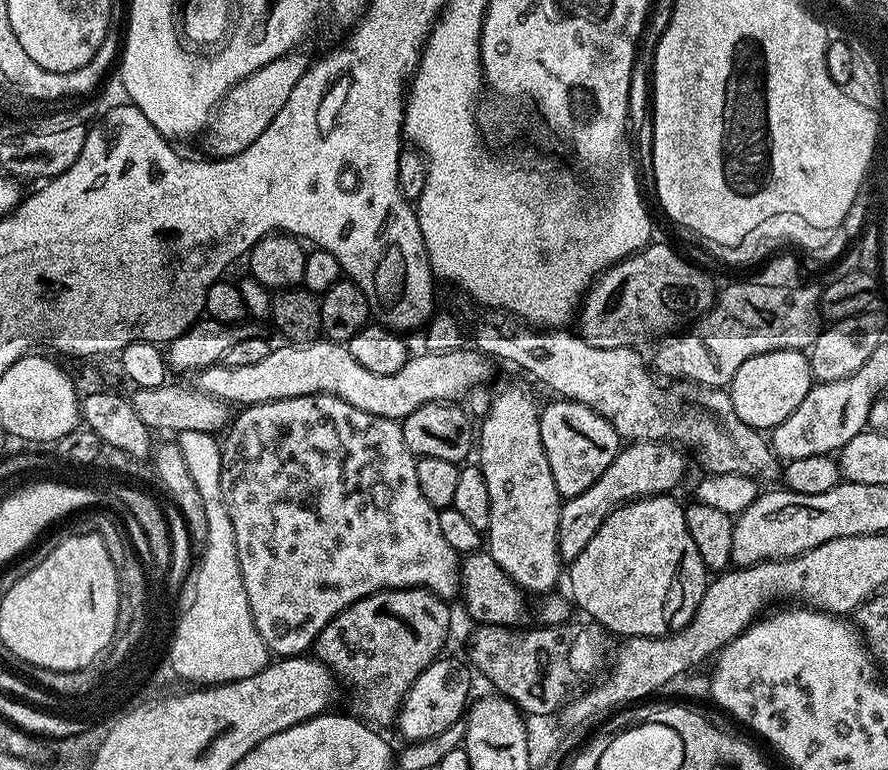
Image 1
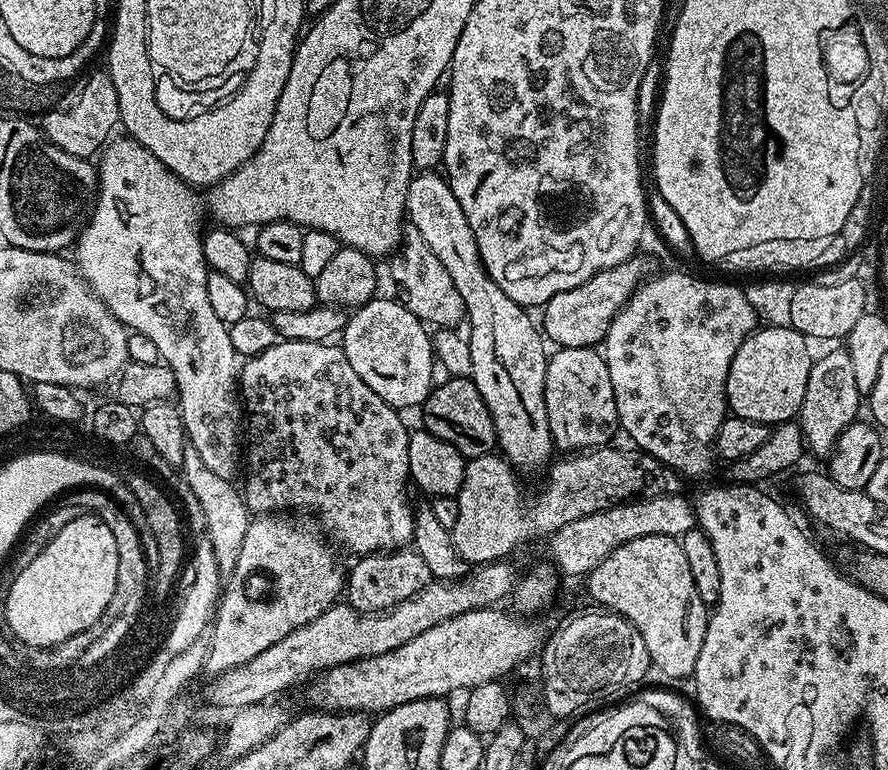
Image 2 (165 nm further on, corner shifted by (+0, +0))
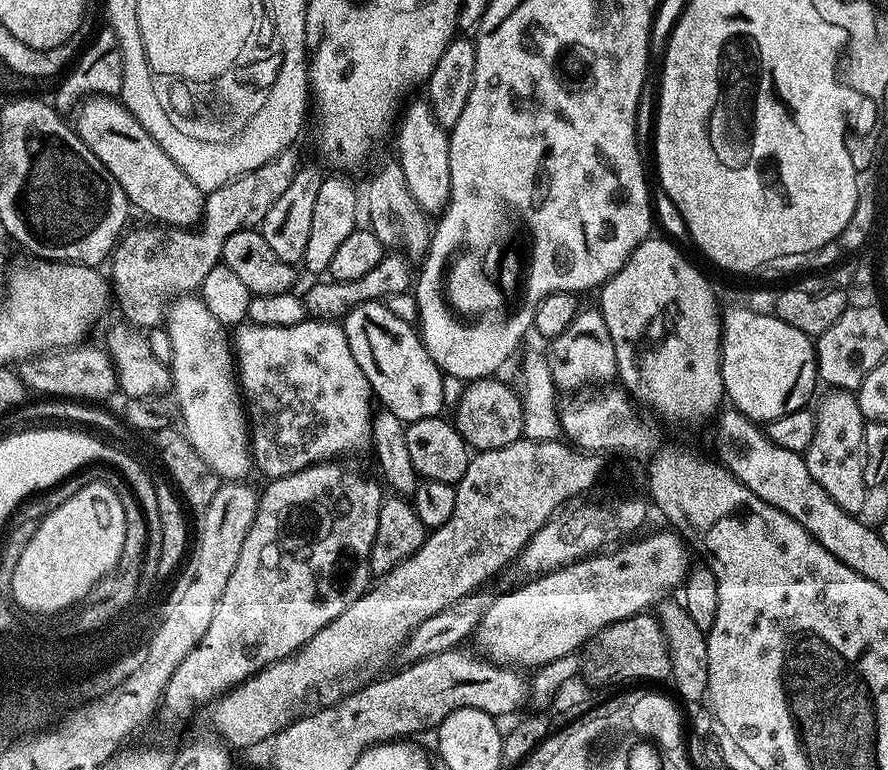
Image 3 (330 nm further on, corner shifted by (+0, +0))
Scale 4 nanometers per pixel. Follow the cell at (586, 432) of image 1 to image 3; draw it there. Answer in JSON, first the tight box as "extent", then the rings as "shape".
{"extent":[548,306,616,392],"shape":[[[592,306],[592,308],[581,307],[576,313],[576,317],[570,322],[570,326],[566,326],[566,330],[562,330],[562,334],[558,334],[548,345],[548,360],[549,368],[552,371],[553,382],[557,389],[564,390],[564,388],[570,390],[569,392],[575,390],[582,390],[586,384],[600,384],[603,385],[605,382],[603,380],[613,379],[616,376],[616,355],[614,354],[614,341],[610,339],[610,330],[606,330],[606,318],[602,318],[599,307]]]}

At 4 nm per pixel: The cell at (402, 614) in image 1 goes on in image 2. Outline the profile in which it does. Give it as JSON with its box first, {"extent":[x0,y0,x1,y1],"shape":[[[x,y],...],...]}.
{"extent":[346,547,434,614],"shape":[[[411,547],[398,548],[395,552],[374,552],[355,562],[357,564],[346,572],[346,600],[361,614],[387,612],[396,604],[414,598],[434,580],[425,559]]]}

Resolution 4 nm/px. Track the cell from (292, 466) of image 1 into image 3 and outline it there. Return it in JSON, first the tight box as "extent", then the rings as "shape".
{"extent":[234,318,372,478],"shape":[[[311,318],[298,322],[298,326],[258,326],[245,322],[234,332],[234,359],[250,425],[252,459],[268,478],[289,476],[312,464],[332,462],[344,458],[347,452],[371,445],[372,387],[366,374],[362,374],[362,366],[354,362],[350,342],[339,323]]]}

